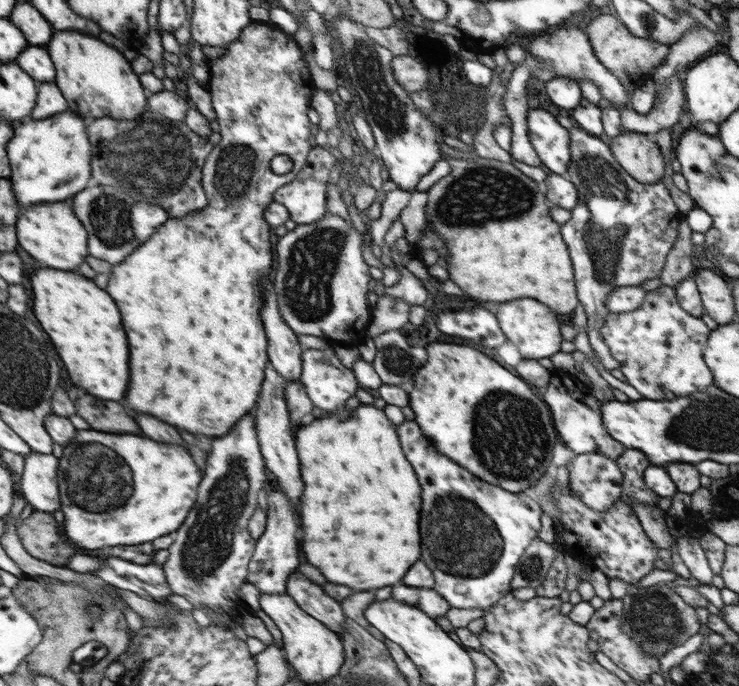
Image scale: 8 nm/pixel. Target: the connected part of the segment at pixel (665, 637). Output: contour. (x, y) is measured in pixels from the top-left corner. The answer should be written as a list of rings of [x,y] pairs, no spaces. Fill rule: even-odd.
[[[658,584],[644,588],[631,585],[620,602],[623,634],[627,634],[629,640],[641,643],[653,658],[660,659],[667,651],[683,644],[699,630],[700,623],[694,608],[681,600],[673,585]]]

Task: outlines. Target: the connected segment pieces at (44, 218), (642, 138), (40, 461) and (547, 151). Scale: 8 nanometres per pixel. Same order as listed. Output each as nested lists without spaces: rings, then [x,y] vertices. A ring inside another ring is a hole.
[[[71,200],[45,202],[23,209],[18,218],[17,230],[23,249],[49,268],[75,270],[89,256],[89,234],[75,216]]]
[[[625,130],[609,141],[619,166],[631,178],[643,184],[655,184],[663,176],[663,154],[659,154],[657,143],[647,135]]]
[[[31,452],[25,460],[18,494],[37,511],[62,510],[61,486],[57,478],[59,458],[53,454]]]
[[[533,106],[526,113],[527,136],[535,154],[551,173],[564,176],[570,166],[569,132],[555,122],[555,118],[541,106]]]

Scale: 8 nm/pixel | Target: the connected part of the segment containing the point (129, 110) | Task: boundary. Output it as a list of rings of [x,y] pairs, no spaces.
[[[55,30],[46,50],[58,70],[55,82],[68,100],[70,109],[79,117],[84,120],[93,116],[131,121],[145,112],[150,100],[149,93],[143,86],[140,75],[133,72],[131,61],[119,50],[77,30]]]

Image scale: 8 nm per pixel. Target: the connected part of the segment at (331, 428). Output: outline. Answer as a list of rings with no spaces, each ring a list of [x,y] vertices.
[[[373,404],[362,405],[349,410],[349,414],[345,420],[337,420],[335,418],[317,418],[313,419],[311,424],[301,426],[295,432],[295,442],[299,442],[299,470],[303,470],[303,482],[307,482],[307,494],[303,494],[303,514],[301,516],[301,554],[305,558],[305,562],[309,562],[311,566],[315,566],[323,578],[331,584],[339,584],[339,586],[347,586],[347,588],[381,588],[381,586],[389,586],[397,580],[401,580],[401,576],[405,574],[405,568],[409,568],[417,558],[419,558],[419,532],[417,532],[417,518],[419,518],[419,484],[415,480],[415,474],[411,470],[411,466],[407,464],[407,460],[401,454],[397,436],[395,436],[396,425],[389,422],[390,419],[385,416],[385,412],[381,409],[373,408]]]

